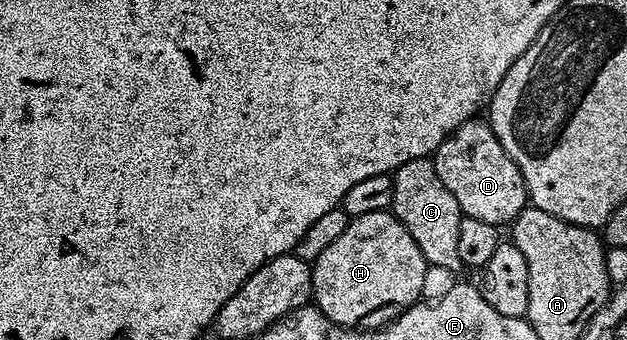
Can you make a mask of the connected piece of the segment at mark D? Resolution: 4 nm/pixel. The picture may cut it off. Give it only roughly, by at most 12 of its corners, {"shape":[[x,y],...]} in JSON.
{"shape":[[485,119],[434,151],[463,216],[503,226],[528,206],[524,178]]}

